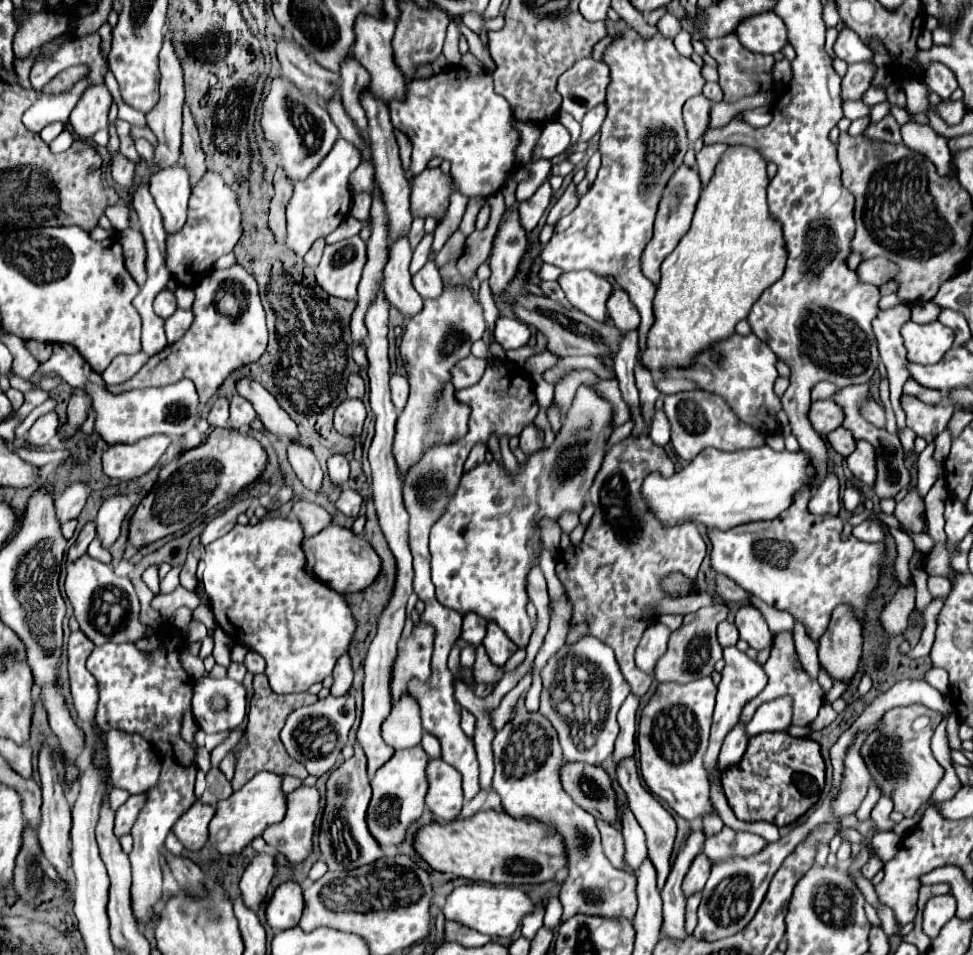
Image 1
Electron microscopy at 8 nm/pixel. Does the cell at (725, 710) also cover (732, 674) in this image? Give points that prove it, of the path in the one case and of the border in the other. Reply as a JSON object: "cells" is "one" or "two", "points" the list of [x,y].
{"cells":"one","points":[[725,695]]}

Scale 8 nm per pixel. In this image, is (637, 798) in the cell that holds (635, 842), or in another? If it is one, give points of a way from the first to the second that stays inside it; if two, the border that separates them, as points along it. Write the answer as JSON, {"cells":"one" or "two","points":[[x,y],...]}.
{"cells":"two","points":[[627,805],[632,809],[638,824],[640,824],[645,834],[648,857]]}

